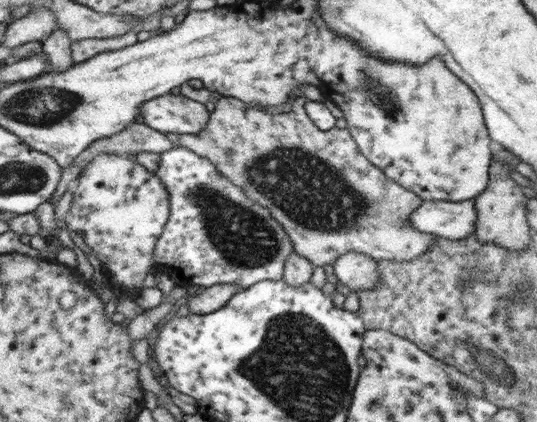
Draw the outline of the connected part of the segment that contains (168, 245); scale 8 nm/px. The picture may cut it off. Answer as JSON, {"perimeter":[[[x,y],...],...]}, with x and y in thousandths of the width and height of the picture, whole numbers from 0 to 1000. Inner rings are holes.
{"perimeter":[[[333,344],[313,353],[298,365],[298,379],[294,398],[285,408],[307,438],[309,455],[315,457],[315,498],[317,514],[309,526],[307,543],[292,571],[287,630],[298,633],[311,654],[315,654],[322,673],[331,680],[348,682],[352,678],[367,675],[380,682],[395,680],[402,673],[434,673],[445,678],[449,690],[458,682],[466,682],[467,675],[480,673],[486,666],[518,666],[525,661],[525,647],[531,645],[531,626],[534,609],[546,597],[546,576],[538,566],[538,557],[525,543],[510,517],[505,517],[503,498],[482,486],[480,479],[473,479],[454,450],[445,448],[439,438],[434,438],[421,419],[415,419],[399,391],[399,384],[391,384],[385,374],[371,372],[361,358],[348,353],[345,346]]]}

